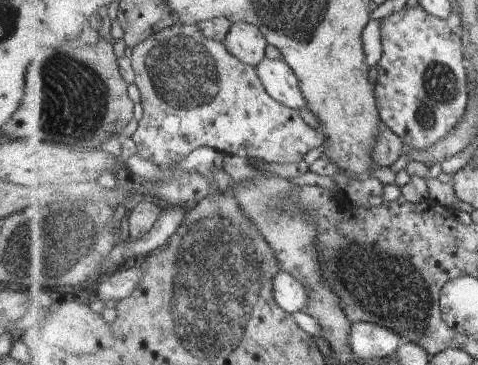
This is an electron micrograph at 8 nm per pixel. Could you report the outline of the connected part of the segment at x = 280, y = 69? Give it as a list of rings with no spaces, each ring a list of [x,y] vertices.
[[[265,58],[261,64],[258,64],[257,72],[267,92],[275,100],[298,111],[301,108],[308,108],[300,80],[287,61]]]

